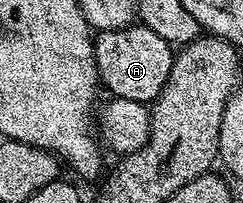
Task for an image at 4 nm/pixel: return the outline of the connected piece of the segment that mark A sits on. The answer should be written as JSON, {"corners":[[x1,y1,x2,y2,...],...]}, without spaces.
{"corners":[[140,25,103,31,94,38,93,48,101,87,109,90,110,96,149,105,159,97,163,85,167,85,175,51,159,33,151,33,151,29]]}

